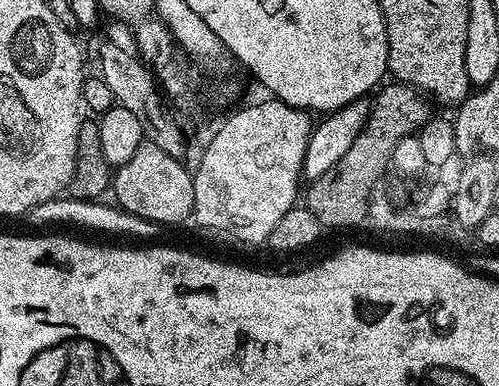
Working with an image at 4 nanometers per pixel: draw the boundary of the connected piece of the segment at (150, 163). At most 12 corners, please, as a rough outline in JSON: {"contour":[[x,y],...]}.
{"contour":[[142,141],[111,177],[112,200],[162,227],[193,215],[184,160]]}

